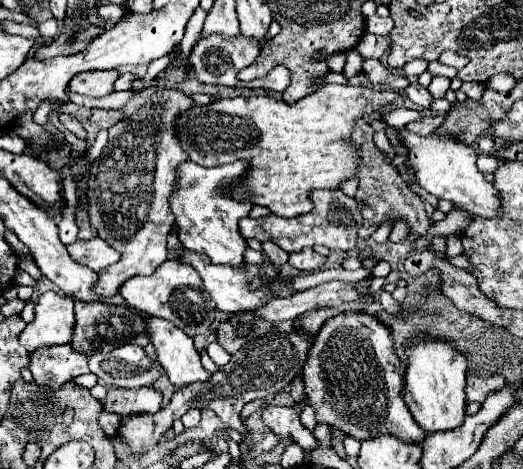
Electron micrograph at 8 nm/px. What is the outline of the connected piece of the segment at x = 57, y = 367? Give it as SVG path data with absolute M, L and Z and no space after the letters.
M42 346L30 354L30 372L40 386L58 390L80 374L88 374L88 358L66 346Z

